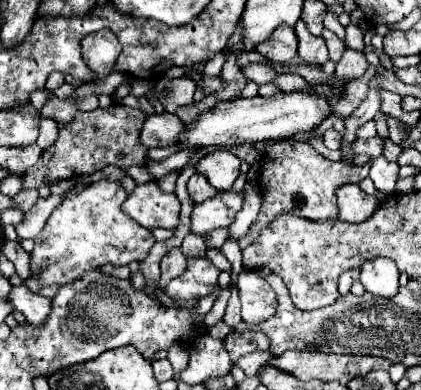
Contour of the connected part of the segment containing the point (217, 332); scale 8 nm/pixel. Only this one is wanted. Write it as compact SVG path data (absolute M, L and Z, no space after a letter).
M221 320L217 324L215 324L212 328L209 330L209 334L214 337L214 338L219 338L219 339L225 339L226 335L233 331L238 331L242 332L241 329L239 329L239 325L237 329L231 328L227 326L227 324Z

